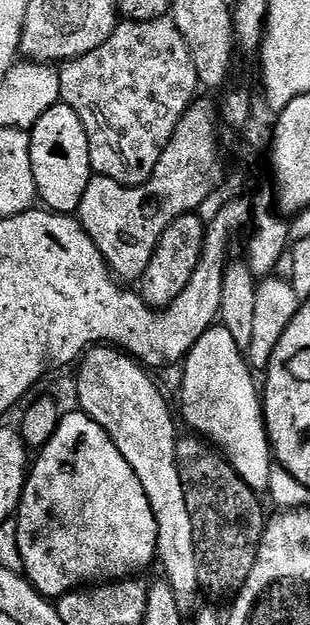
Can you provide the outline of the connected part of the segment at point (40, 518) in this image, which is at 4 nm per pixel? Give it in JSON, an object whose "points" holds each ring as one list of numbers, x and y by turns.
{"points":[[81,410,63,415,58,424,56,434,37,453,38,461,33,461,26,477,26,488,22,492,22,501,18,503,16,519,18,522,18,537,20,538,20,552,22,566,27,580,33,584,40,595,47,598,61,598,68,592,81,589,83,586,94,586,99,582,121,581,137,577,150,563,155,563,157,557,157,524,156,517,149,505,148,496,140,484,140,478,132,470,129,462,121,456,120,450,113,444,112,438,90,416]]}

